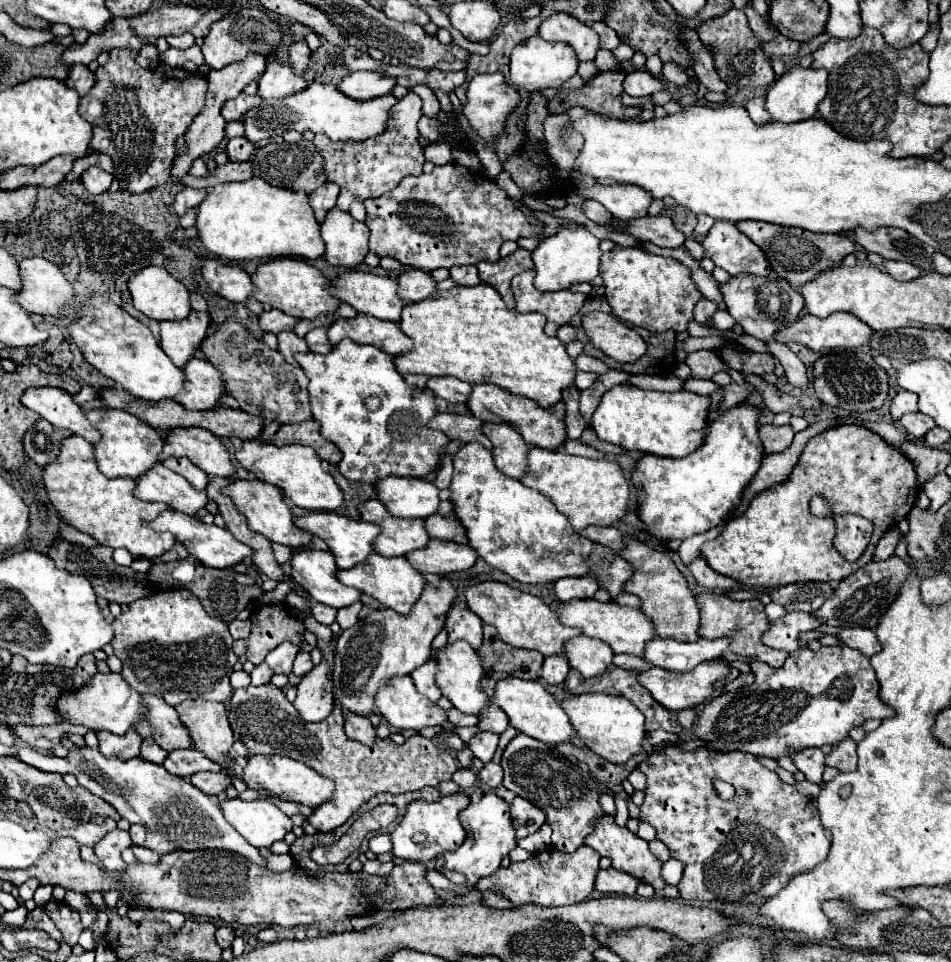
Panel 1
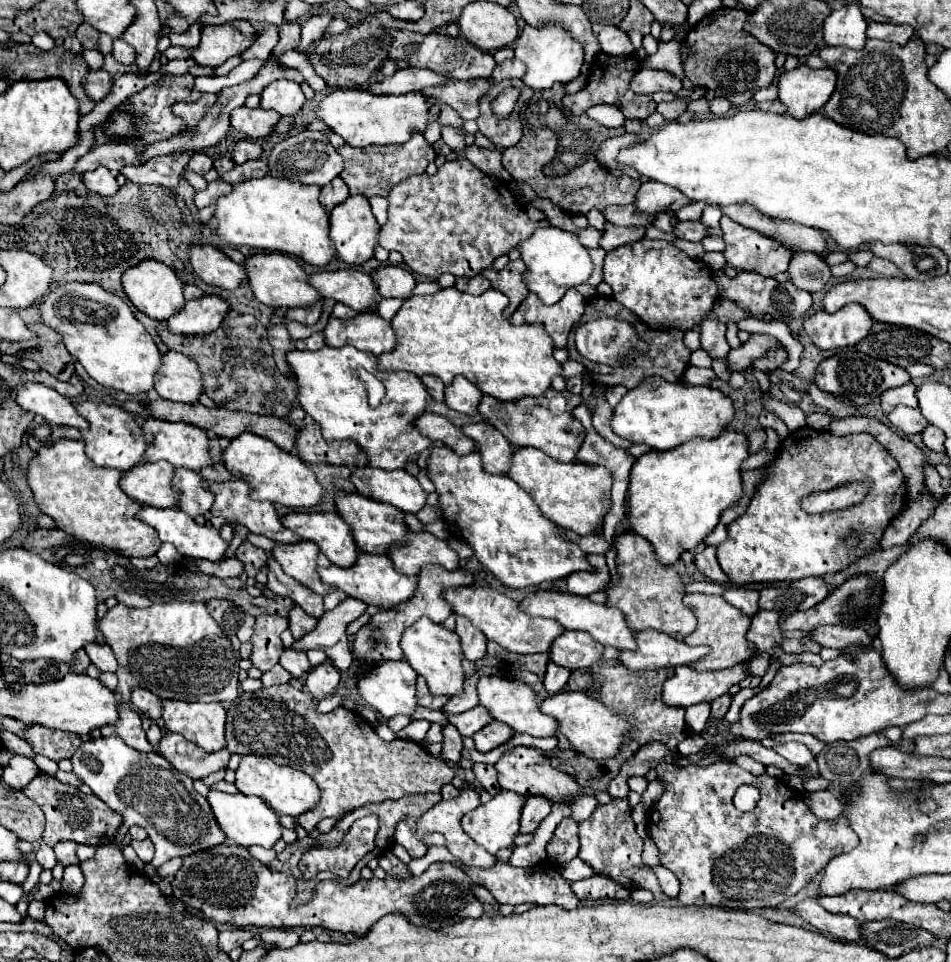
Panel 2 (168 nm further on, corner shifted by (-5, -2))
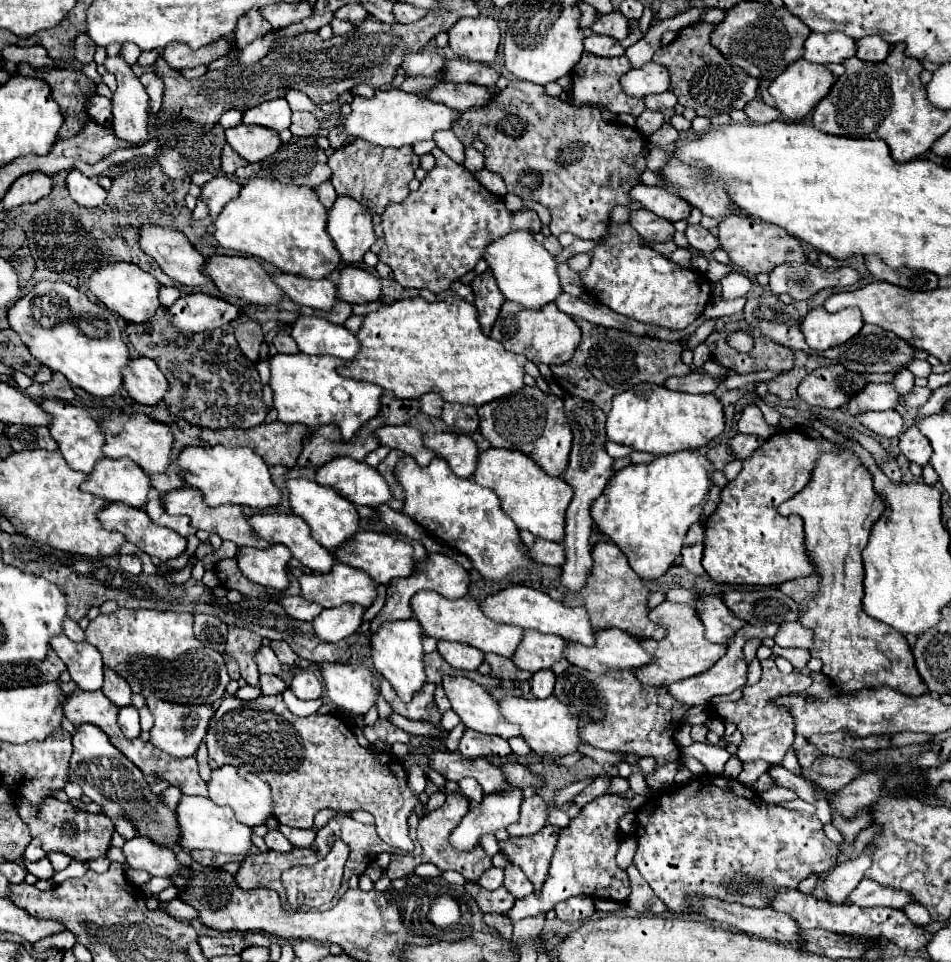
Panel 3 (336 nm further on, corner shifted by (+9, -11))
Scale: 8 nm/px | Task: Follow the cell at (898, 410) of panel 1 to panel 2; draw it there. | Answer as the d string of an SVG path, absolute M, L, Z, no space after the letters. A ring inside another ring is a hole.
M905 383L903 387L895 387L881 397L881 409L883 413L889 413L897 405L907 405L907 407L917 407L917 387L915 383Z

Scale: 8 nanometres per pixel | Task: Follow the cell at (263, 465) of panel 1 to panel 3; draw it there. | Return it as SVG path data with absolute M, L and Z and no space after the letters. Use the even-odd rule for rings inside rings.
M187 446L181 450L177 464L183 470L185 480L199 488L209 506L221 504L239 504L255 510L279 506L283 500L281 490L275 486L269 466L261 460L259 454L253 454L249 448L227 448L227 446Z

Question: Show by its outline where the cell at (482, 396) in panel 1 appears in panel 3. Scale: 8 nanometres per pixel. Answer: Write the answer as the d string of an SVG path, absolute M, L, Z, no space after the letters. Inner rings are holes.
M521 388L521 408L517 396L505 396L477 408L479 430L495 446L507 450L519 450L533 458L533 462L549 476L561 476L569 462L571 452L571 426L563 412L563 398L545 394L539 388Z

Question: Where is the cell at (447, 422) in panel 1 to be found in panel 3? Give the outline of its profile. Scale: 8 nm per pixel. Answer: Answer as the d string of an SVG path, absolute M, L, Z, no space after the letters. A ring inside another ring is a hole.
M409 424L381 426L381 430L377 430L377 438L381 440L381 444L389 448L413 456L419 462L419 466L427 466L435 458L435 452L423 444L423 432Z

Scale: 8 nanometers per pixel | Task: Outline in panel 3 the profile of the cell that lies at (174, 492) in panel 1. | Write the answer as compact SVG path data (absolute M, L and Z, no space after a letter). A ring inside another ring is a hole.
M103 458L81 488L89 494L105 498L107 502L143 508L151 492L151 480L135 462L129 462L127 458Z

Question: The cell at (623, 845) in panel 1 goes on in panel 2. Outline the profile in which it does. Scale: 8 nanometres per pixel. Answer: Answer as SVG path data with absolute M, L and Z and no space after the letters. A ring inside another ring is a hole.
M613 799L607 805L599 805L587 821L579 823L579 841L581 841L579 859L585 861L595 875L605 875L621 883L629 891L633 891L635 887L649 889L657 901L667 899L659 887L655 873L641 859L643 839L635 831L635 823L631 819L631 807L627 799Z

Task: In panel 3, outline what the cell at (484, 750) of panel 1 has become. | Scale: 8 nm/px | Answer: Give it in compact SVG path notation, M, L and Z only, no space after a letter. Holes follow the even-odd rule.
M465 730L461 744L459 744L459 752L465 758L503 758L507 754L511 754L509 742L501 740L499 736L485 736L481 732L475 730Z

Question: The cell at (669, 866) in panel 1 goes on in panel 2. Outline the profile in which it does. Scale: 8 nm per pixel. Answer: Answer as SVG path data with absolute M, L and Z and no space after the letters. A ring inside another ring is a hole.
M663 865L653 867L653 871L655 871L657 879L659 879L661 891L663 891L667 897L677 897L677 893L679 893L679 881L677 881L677 877L675 877L671 871L667 871Z

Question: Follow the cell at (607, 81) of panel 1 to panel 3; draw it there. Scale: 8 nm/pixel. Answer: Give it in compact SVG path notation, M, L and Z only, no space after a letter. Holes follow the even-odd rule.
M583 52L579 64L575 66L575 72L573 72L571 98L573 98L575 106L601 104L601 106L605 106L613 114L633 114L633 116L639 116L645 110L643 100L641 98L631 98L631 96L623 94L623 90L619 86L619 78L629 68L631 68L631 64L629 64L627 56L619 56L619 58L599 58L599 56L593 56L589 52Z

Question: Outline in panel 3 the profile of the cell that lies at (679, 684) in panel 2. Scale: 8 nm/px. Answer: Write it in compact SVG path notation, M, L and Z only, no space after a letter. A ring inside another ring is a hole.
M747 624L745 630L741 630L741 634L737 638L733 638L733 642L729 642L727 654L711 670L707 670L705 674L693 676L693 678L685 678L683 682L673 682L669 686L669 694L685 706L707 706L711 702L711 698L731 694L733 690L743 688L747 682L747 664L743 658L743 644L749 638L773 638L777 632L779 632L779 624L761 624L761 626Z

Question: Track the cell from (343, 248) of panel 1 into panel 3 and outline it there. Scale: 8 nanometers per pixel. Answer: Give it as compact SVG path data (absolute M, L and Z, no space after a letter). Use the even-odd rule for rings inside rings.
M337 198L327 216L327 232L343 262L361 262L365 252L377 240L369 212L353 198Z

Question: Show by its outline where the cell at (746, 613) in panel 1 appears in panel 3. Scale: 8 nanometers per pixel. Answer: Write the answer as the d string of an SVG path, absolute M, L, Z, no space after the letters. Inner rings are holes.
M663 602L649 612L649 618L667 628L667 638L659 640L659 642L641 640L641 646L645 646L645 650L649 650L649 654L653 654L657 658L657 666L645 666L645 670L635 670L637 678L641 678L641 684L645 684L645 686L669 686L683 678L699 676L699 674L707 672L725 654L725 646L713 644L705 638L705 626L703 626L697 610L689 604Z

